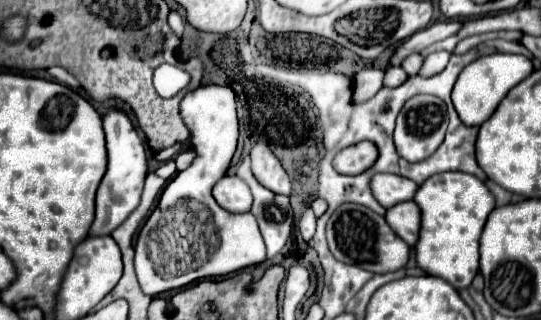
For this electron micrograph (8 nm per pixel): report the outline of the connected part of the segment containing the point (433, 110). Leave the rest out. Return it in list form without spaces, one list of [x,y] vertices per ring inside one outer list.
[[[418,94],[412,96],[400,110],[396,118],[396,130],[394,130],[394,144],[398,154],[408,162],[420,162],[428,158],[444,140],[448,128],[448,112],[446,104],[438,96],[430,94]]]

